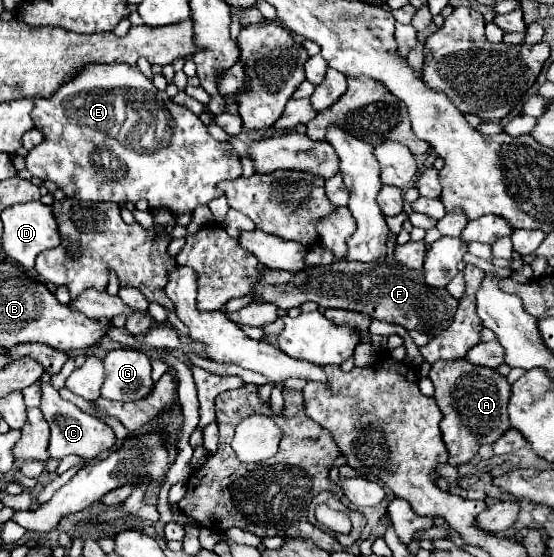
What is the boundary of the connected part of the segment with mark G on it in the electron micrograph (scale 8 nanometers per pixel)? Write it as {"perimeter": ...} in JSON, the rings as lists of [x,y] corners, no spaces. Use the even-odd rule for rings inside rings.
{"perimeter":[[[113,349],[105,355],[105,383],[101,387],[101,395],[113,401],[139,401],[145,399],[153,391],[151,379],[151,361],[143,351],[135,349]]]}

